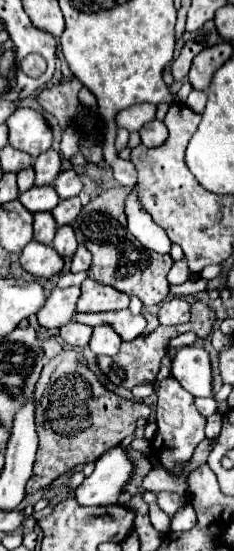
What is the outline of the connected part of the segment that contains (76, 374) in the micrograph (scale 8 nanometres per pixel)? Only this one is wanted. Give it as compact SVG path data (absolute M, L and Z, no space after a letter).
M64 350L46 362L34 392L36 432L40 446L36 452L34 472L26 484L26 492L48 488L50 482L68 474L80 464L98 460L104 452L118 446L126 436L134 434L136 420L148 418L150 408L142 402L124 400L108 392L86 366L80 350Z

